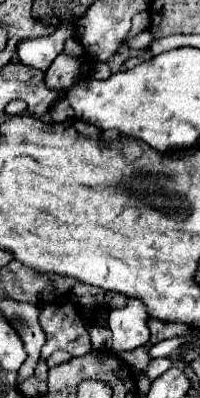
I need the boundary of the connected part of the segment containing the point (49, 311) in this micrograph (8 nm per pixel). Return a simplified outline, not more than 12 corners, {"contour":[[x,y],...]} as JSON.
{"contour":[[41,309],[47,335],[37,379],[47,379],[55,349],[71,355],[93,351],[79,309]]}

